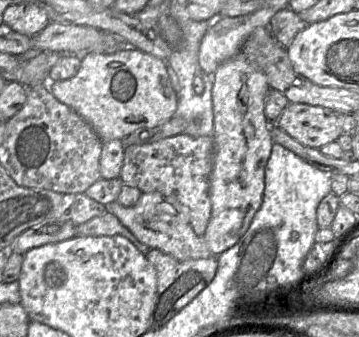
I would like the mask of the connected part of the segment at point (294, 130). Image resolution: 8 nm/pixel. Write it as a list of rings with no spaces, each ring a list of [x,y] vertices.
[[[289,103],[276,125],[299,143],[320,149],[343,134],[338,113],[321,106]]]

